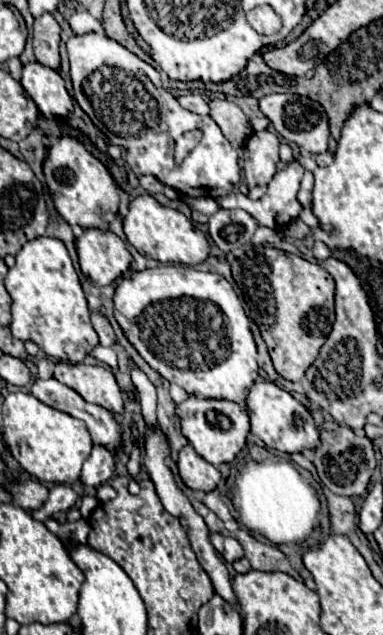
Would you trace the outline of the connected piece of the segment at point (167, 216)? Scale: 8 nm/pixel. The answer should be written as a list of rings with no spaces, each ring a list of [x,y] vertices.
[[[138,196],[130,202],[128,216],[124,218],[124,232],[128,242],[146,258],[164,264],[188,264],[198,266],[210,254],[210,244],[204,232],[196,230],[192,222],[178,210],[160,206],[152,196]]]

